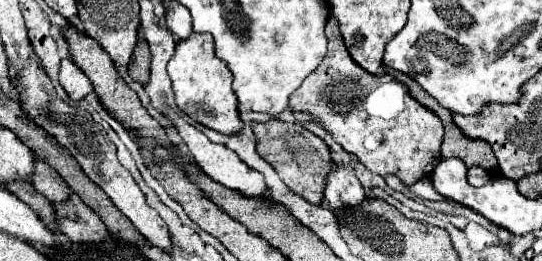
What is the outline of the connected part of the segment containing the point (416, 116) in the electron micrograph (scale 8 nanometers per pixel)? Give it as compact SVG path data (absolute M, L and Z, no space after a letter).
M333 16L327 20L325 34L329 40L325 60L321 60L321 66L317 66L317 70L313 70L291 94L291 110L309 112L343 146L345 152L357 156L357 160L373 174L383 178L387 174L395 174L405 186L429 176L435 168L435 156L437 162L441 160L441 120L411 98L405 84L397 82L393 76L373 76L359 68L349 56L339 34L339 24Z

